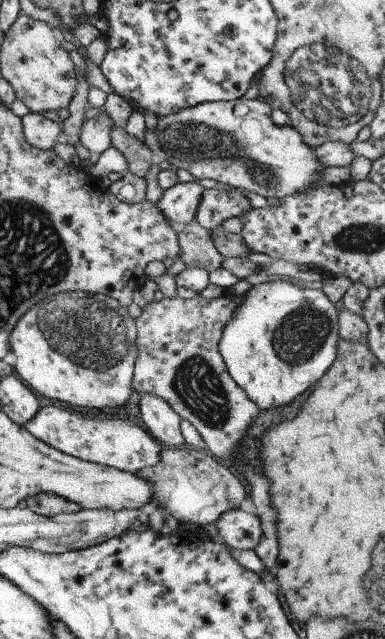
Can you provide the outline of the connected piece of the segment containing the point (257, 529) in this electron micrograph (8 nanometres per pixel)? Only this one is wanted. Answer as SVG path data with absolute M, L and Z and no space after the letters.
M240 509L223 512L215 522L216 539L233 550L253 550L261 538L261 525L255 514Z

